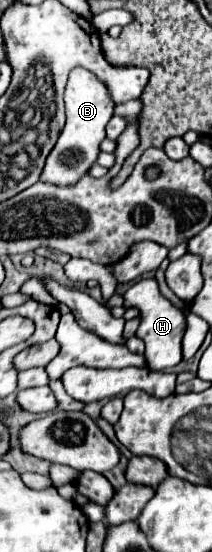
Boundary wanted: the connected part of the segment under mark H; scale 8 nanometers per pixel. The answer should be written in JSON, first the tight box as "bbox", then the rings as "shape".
{"bbox":[123,277,187,371],"shape":[[[155,277],[135,281],[123,293],[123,299],[125,299],[125,309],[129,309],[129,307],[139,309],[141,323],[139,323],[139,329],[137,329],[137,337],[145,341],[145,347],[147,347],[145,357],[147,357],[149,369],[163,371],[163,369],[175,367],[183,359],[181,357],[181,339],[183,339],[183,333],[185,333],[185,327],[187,327],[185,311],[161,293]]]}

